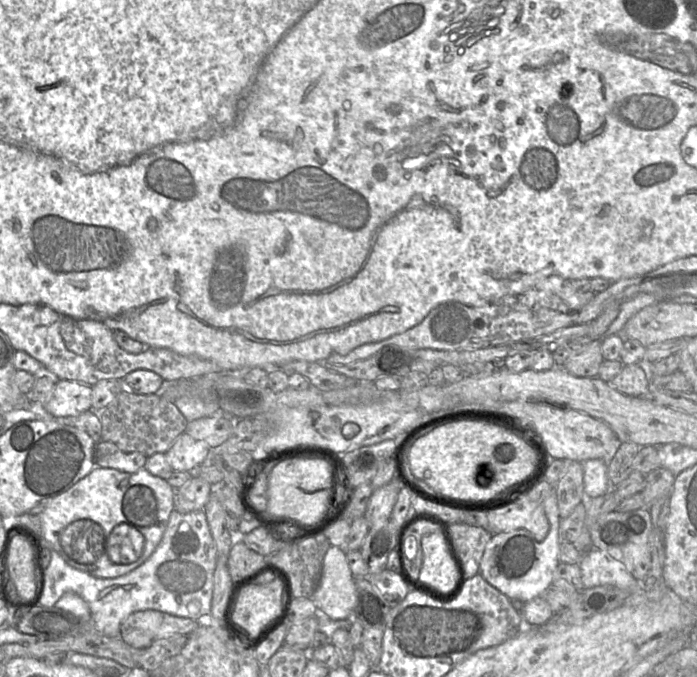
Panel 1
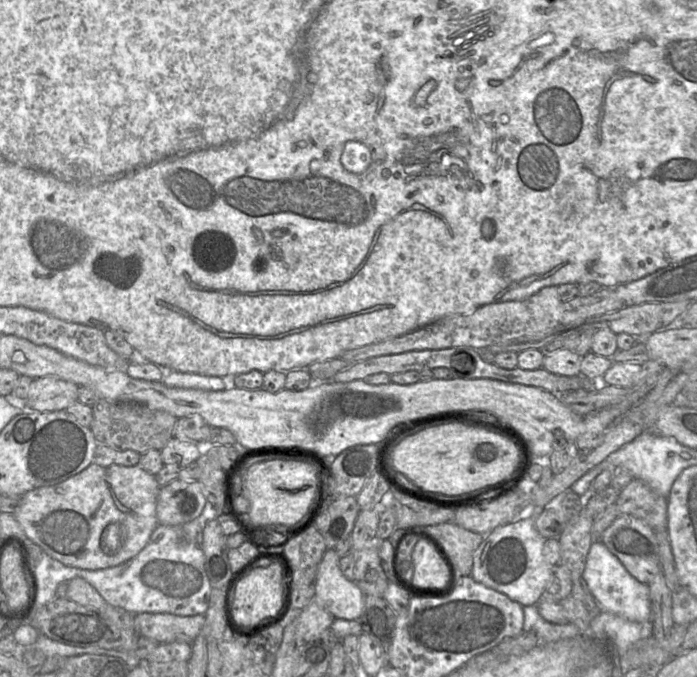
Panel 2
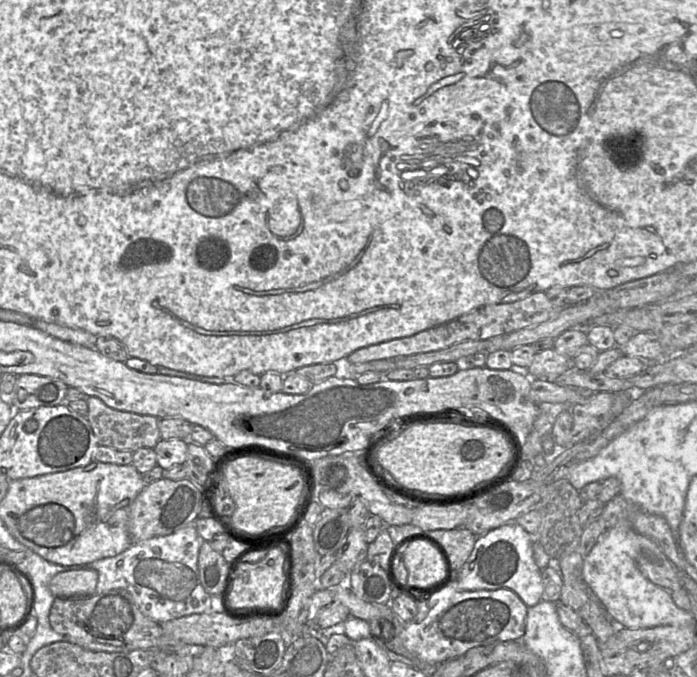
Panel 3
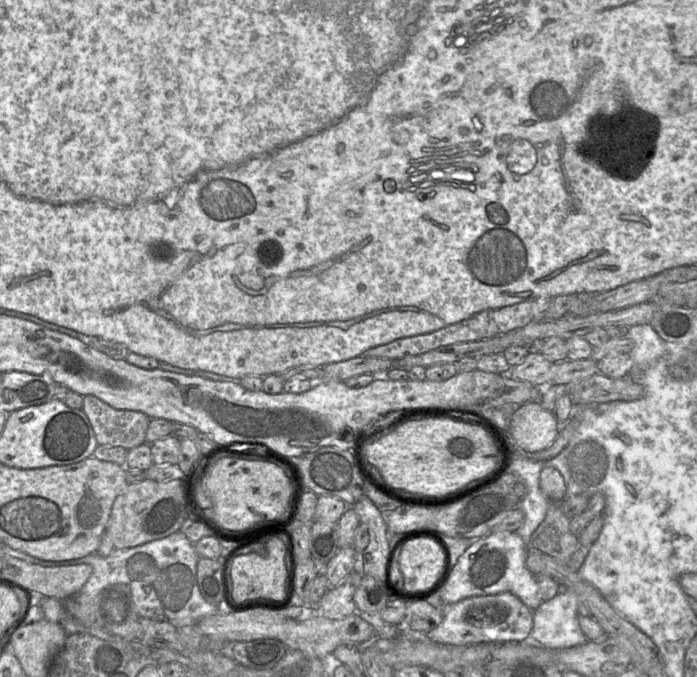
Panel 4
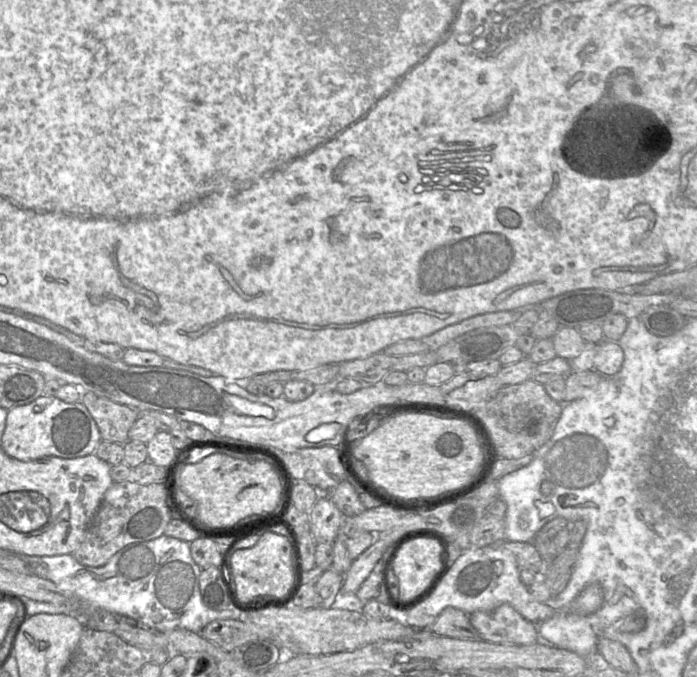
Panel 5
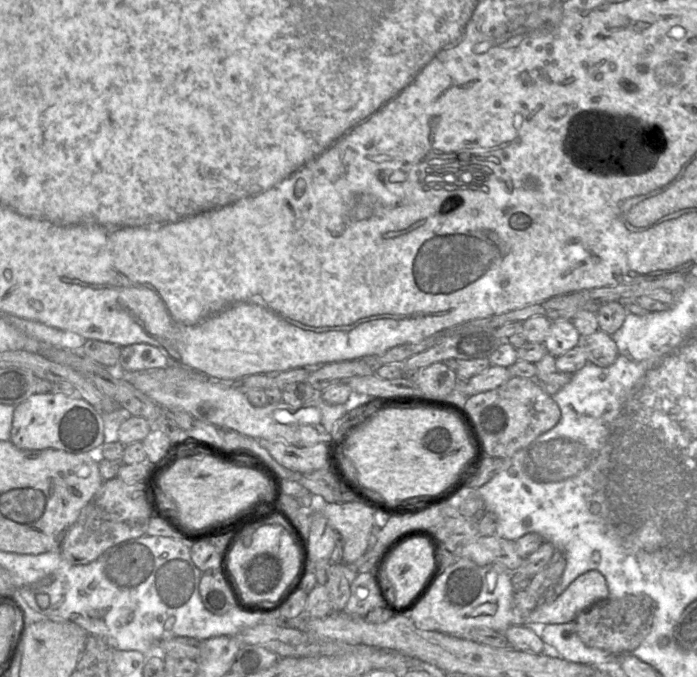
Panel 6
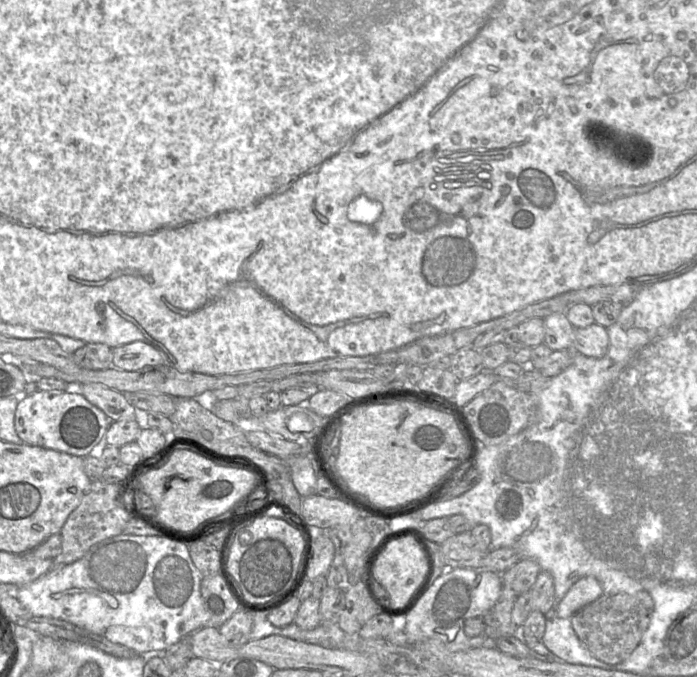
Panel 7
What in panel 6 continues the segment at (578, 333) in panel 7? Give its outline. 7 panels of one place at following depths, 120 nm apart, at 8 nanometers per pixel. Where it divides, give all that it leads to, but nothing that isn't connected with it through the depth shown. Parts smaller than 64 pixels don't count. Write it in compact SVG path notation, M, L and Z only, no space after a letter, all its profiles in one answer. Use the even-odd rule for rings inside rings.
M601 330L587 336L580 335L577 346L585 350L588 362L602 368L612 365L618 356L618 348L612 336Z

